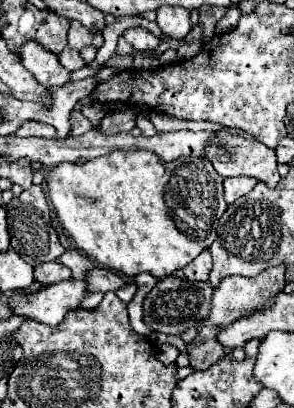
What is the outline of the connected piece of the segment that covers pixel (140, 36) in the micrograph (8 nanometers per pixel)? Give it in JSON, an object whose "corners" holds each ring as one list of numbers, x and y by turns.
{"corners":[[134,27,134,29,128,29,124,33,124,39,138,51,144,51,144,49,156,49,160,45,160,41,144,27]]}

